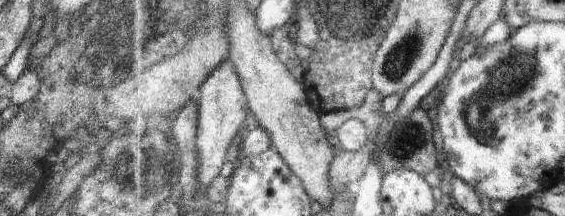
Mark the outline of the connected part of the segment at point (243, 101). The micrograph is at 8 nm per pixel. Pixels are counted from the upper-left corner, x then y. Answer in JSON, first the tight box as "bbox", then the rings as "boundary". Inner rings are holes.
{"bbox":[198,63,250,194],"boundary":[[[227,63],[213,73],[199,95],[200,125],[198,147],[200,150],[200,177],[202,193],[207,194],[213,181],[220,177],[221,168],[227,164],[227,156],[231,146],[238,141],[238,135],[245,129],[245,120],[249,116],[250,100],[244,89],[241,75],[235,64]]]}

